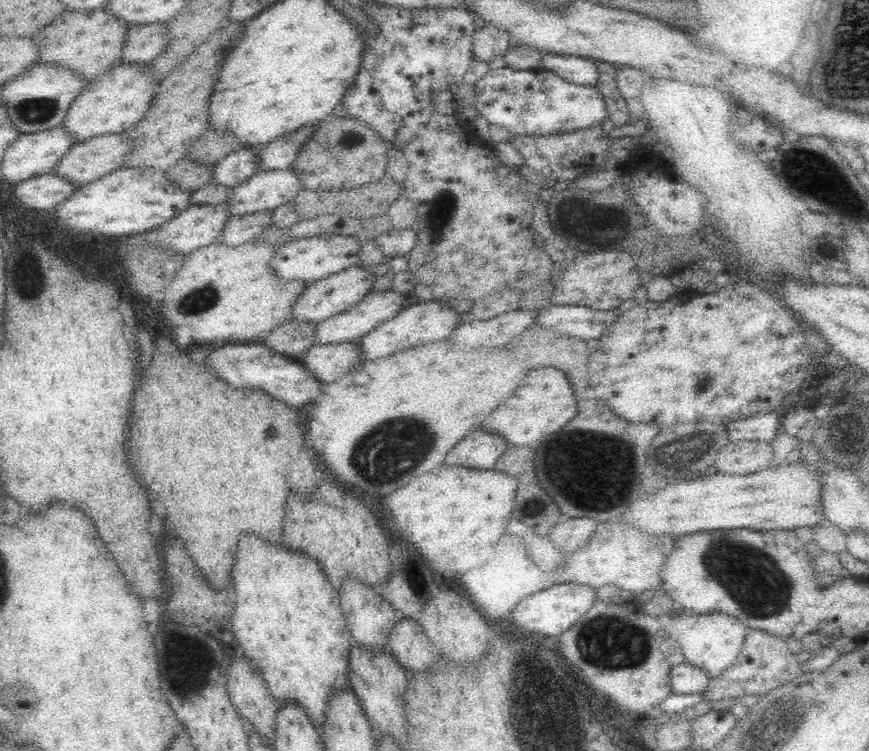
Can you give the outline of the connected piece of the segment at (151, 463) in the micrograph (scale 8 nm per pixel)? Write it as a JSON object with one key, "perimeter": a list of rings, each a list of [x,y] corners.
{"perimeter":[[[170,334],[160,338],[154,336],[152,340],[158,340],[158,346],[148,347],[150,356],[152,348],[156,348],[156,356],[154,364],[144,370],[140,380],[142,384],[136,388],[134,394],[128,460],[150,497],[149,507],[153,511],[165,514],[168,512],[168,518],[172,520],[168,531],[181,541],[205,582],[215,594],[227,591],[229,595],[232,594],[232,570],[240,536],[252,534],[268,544],[282,544],[286,500],[292,496],[292,492],[312,498],[320,482],[319,464],[308,460],[304,450],[305,440],[298,426],[303,424],[302,411],[282,404],[259,390],[246,388],[240,392],[232,392],[230,388],[226,388],[226,384],[214,380],[214,376],[208,374],[202,366],[190,364],[186,358],[180,358],[174,346],[176,342],[170,342],[168,338],[174,340]]]}

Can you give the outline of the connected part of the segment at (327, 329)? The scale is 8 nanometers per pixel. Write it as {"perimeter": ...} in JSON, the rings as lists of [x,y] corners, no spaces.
{"perimeter":[[[393,290],[367,294],[362,300],[358,301],[358,304],[353,304],[352,307],[347,308],[344,312],[317,323],[314,329],[314,345],[357,342],[363,336],[366,336],[368,332],[374,330],[379,324],[382,324],[382,322],[394,318],[410,299],[411,297],[398,294]]]}

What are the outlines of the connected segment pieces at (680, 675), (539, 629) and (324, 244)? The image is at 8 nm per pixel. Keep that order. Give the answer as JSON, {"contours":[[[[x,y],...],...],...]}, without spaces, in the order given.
{"contours":[[[[676,656],[670,670],[671,694],[704,694],[710,682],[707,671],[679,660]]],[[[560,586],[560,588],[548,588],[540,594],[534,594],[526,600],[522,600],[512,612],[512,624],[524,632],[530,634],[542,634],[542,636],[558,636],[566,628],[570,628],[584,612],[588,612],[590,604],[594,602],[594,590],[584,586]]],[[[320,234],[285,242],[286,244],[282,248],[274,251],[274,258],[270,260],[270,268],[272,268],[274,276],[290,280],[290,282],[313,283],[361,263],[358,257],[360,256],[360,247],[357,237]]]]}

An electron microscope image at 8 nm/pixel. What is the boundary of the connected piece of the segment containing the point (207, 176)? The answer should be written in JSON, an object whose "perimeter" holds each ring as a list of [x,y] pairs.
{"perimeter":[[[182,158],[178,164],[168,168],[166,178],[172,186],[191,192],[211,182],[212,171],[210,164],[195,164],[195,162],[188,162],[186,158]]]}

